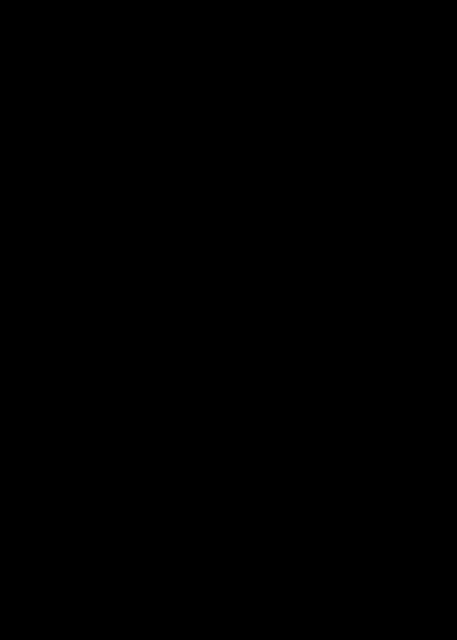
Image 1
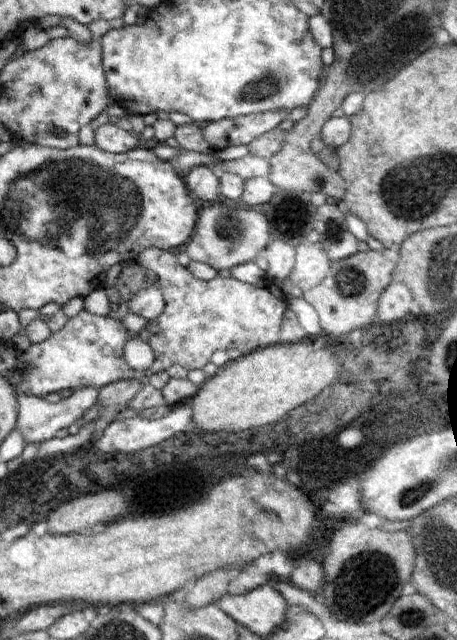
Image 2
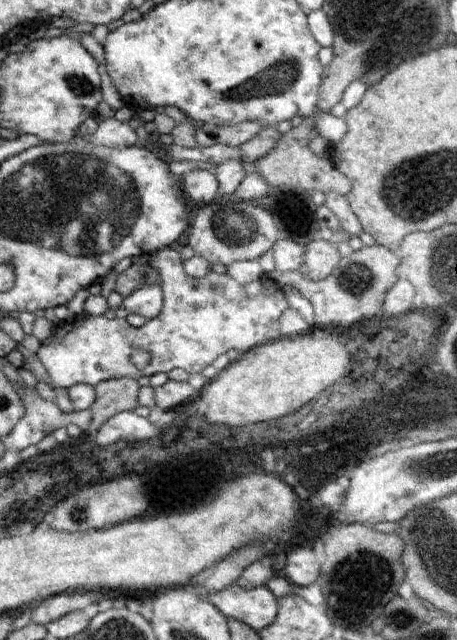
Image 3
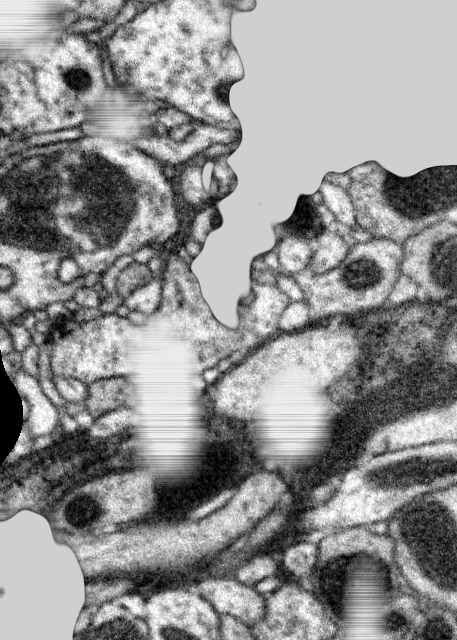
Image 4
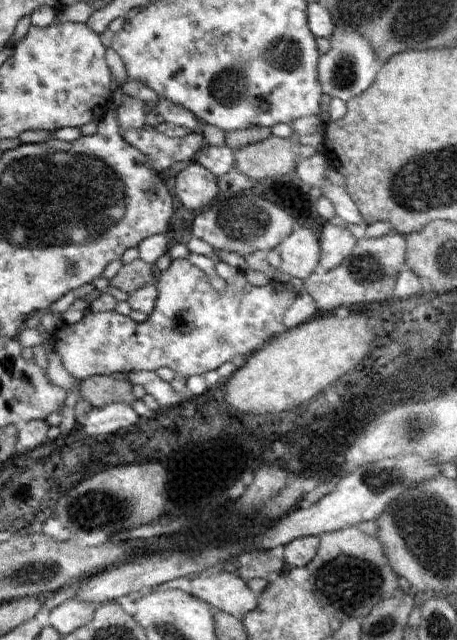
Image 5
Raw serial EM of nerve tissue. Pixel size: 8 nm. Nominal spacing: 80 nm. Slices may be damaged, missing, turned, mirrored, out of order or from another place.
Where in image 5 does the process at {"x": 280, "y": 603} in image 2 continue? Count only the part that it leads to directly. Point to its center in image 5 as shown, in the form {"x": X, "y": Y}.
{"x": 228, "y": 592}

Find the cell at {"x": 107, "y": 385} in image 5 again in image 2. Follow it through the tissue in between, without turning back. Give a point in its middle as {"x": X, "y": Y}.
{"x": 113, "y": 399}

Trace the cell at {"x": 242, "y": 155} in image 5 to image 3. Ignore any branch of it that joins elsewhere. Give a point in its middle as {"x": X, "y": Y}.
{"x": 291, "y": 165}

